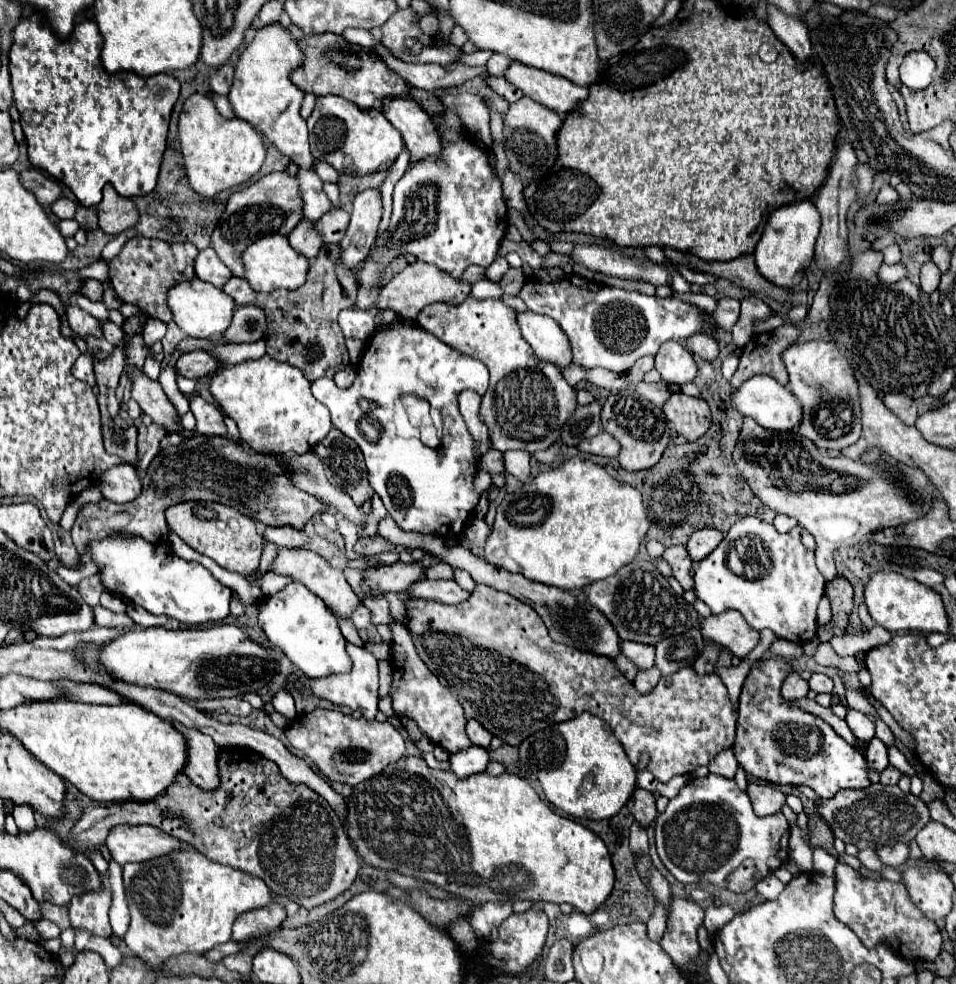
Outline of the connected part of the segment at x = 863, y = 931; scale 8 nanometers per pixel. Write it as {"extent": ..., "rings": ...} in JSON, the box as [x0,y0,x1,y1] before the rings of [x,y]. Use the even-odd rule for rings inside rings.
{"extent":[834,862,940,960],"rings":[[[838,862],[836,864],[836,894],[834,894],[834,914],[840,922],[848,924],[858,932],[860,940],[872,948],[880,940],[886,940],[892,950],[908,960],[934,960],[940,954],[940,928],[934,920],[926,920],[914,902],[910,900],[906,886],[902,882],[890,880],[872,880],[862,878],[852,866]]]}

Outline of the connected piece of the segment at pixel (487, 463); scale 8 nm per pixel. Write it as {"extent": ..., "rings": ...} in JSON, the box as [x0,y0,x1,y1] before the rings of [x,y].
{"extent":[480,448,504,474],"rings":[[[490,448],[490,450],[480,458],[480,466],[482,466],[488,474],[502,474],[502,472],[504,472],[502,452],[496,450],[496,448]]]}

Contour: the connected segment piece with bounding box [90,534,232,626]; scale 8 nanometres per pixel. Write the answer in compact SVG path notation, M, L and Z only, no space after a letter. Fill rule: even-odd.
M110 536L104 542L92 542L92 558L100 564L100 578L108 590L120 592L130 602L140 604L150 614L164 614L188 626L224 620L230 614L232 590L220 584L198 562L186 562L174 554L168 542L150 544L142 538Z

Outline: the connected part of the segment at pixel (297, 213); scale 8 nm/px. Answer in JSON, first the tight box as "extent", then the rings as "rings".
{"extent":[212,170,302,278],"rings":[[[286,170],[262,176],[252,186],[230,196],[226,210],[212,234],[212,248],[220,260],[232,270],[234,276],[244,278],[242,252],[254,240],[270,234],[290,234],[294,226],[302,220],[302,196],[298,192],[298,178],[290,176]]]}

